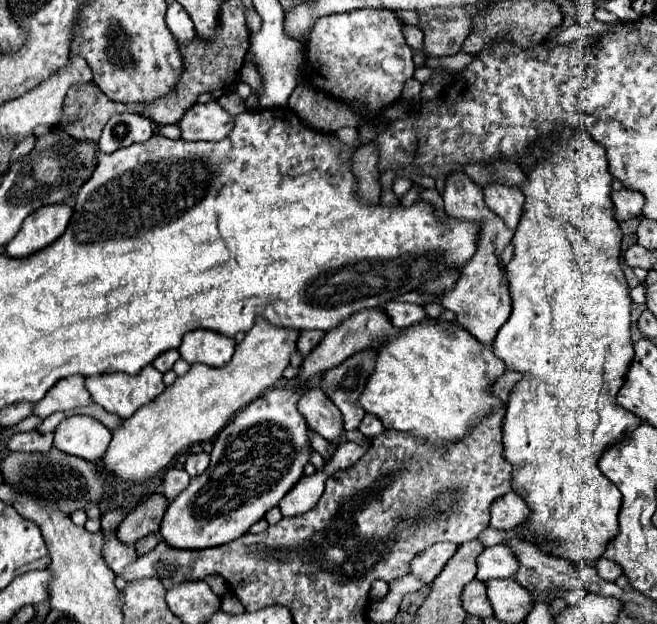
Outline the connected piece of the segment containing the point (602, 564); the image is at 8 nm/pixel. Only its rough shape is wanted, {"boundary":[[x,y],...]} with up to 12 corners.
{"boundary":[[608,558],[596,562],[598,576],[614,582],[622,568]]}

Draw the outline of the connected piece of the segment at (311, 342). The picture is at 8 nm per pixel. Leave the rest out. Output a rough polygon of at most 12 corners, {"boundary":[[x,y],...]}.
{"boundary":[[306,330],[298,338],[298,352],[306,358],[318,346],[324,332]]}

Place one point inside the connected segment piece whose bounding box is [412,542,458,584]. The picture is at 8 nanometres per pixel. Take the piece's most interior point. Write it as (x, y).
(427, 564)

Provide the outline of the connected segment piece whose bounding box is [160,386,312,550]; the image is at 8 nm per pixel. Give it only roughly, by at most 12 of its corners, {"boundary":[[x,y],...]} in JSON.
{"boundary":[[304,386],[272,388],[218,434],[160,536],[226,544],[310,460]]}

